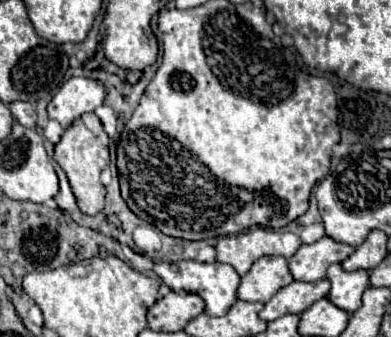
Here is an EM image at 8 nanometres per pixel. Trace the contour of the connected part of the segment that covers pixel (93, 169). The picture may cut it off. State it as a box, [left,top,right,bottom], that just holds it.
[54,113,110,215]

